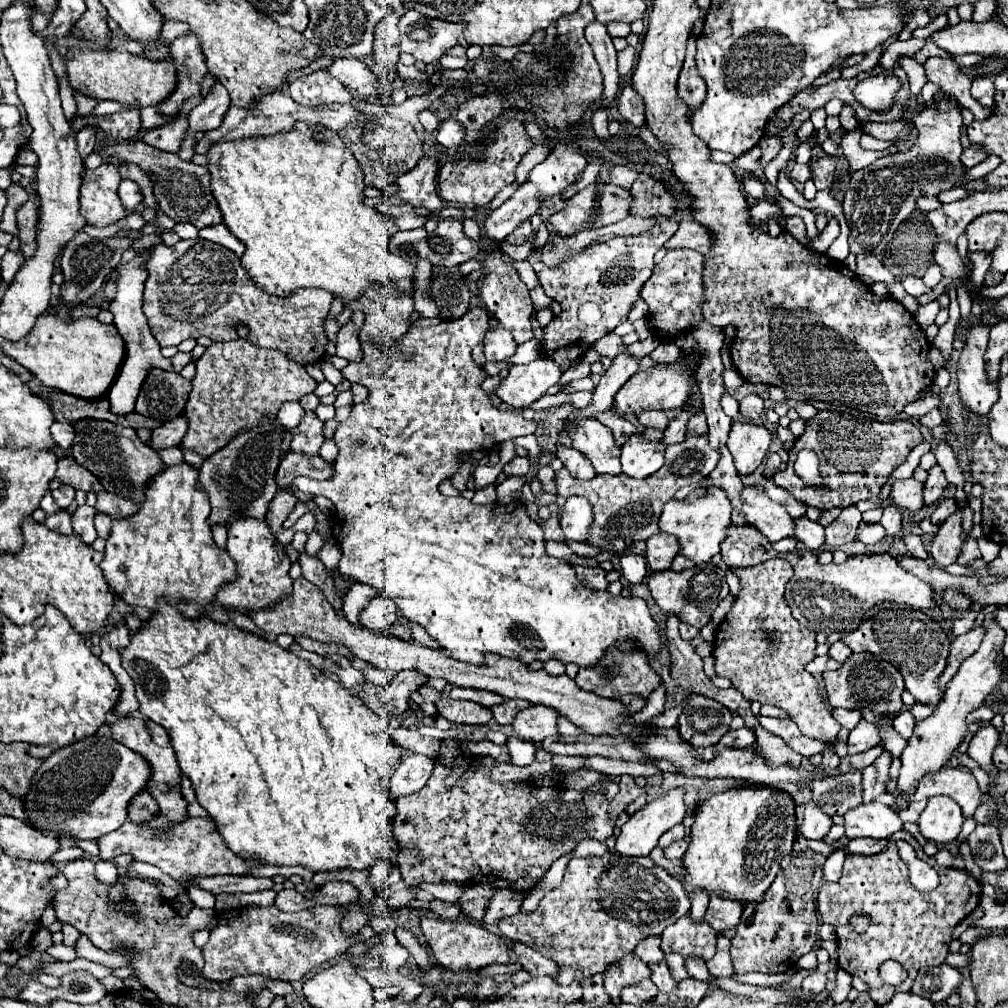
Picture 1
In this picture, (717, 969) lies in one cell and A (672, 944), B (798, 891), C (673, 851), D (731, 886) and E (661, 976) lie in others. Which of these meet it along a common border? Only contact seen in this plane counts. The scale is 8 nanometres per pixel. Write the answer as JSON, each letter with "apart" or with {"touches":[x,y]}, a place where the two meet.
{"A":{"touches":[715,949]},"B":{"touches":[731,957]},"C":"apart","D":"apart","E":"apart"}

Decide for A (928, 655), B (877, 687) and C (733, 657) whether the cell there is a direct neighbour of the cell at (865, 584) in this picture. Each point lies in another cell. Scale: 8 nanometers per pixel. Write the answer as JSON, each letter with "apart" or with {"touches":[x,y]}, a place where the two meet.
{"A":{"touches":[851,631]},"B":"apart","C":{"touches":[786,600]}}

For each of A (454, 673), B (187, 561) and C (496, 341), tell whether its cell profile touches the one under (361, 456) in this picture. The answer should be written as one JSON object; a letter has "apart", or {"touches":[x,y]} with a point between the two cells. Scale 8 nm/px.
{"A":{"touches":[464,661]},"B":"apart","C":{"touches":[484,334]}}

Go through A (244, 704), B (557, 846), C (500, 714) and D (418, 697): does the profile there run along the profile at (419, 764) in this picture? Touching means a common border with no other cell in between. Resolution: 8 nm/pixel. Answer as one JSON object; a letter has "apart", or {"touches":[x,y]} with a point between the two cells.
{"A":{"touches":[396,766]},"B":{"touches":[422,786]},"C":"apart","D":"apart"}

